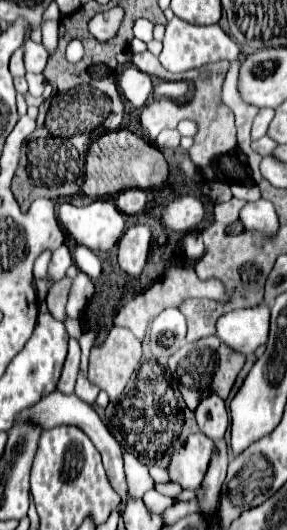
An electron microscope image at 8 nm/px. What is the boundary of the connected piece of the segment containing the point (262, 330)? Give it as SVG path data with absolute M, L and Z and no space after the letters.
M269 308L233 310L217 320L217 336L241 354L253 354L269 338Z

